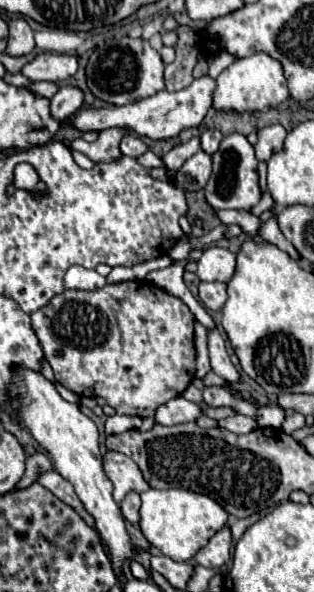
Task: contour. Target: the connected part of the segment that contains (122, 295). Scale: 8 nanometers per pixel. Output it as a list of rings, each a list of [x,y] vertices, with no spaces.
[[[147,280],[105,284],[99,290],[63,290],[47,306],[31,312],[31,328],[53,368],[55,382],[79,396],[105,398],[117,414],[153,416],[157,406],[185,392],[195,376],[195,316],[175,296]]]

